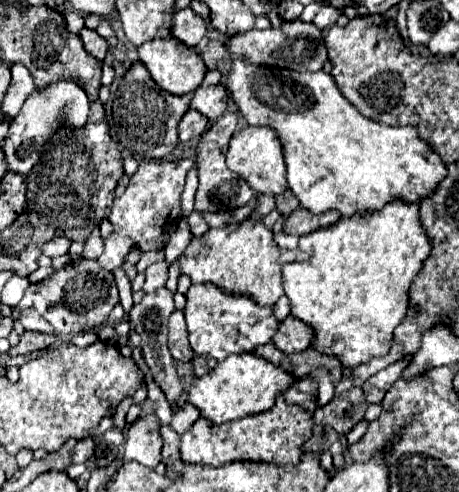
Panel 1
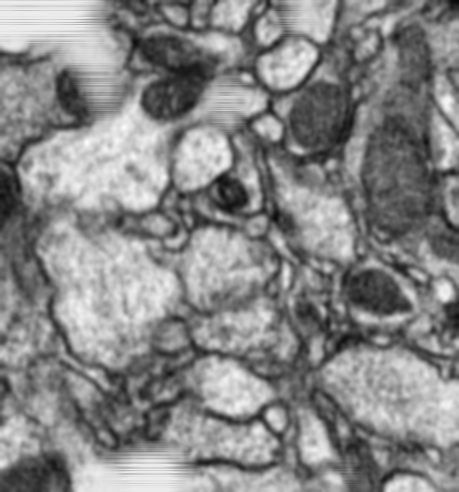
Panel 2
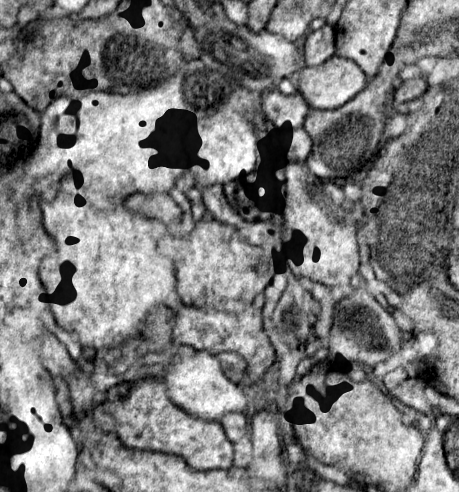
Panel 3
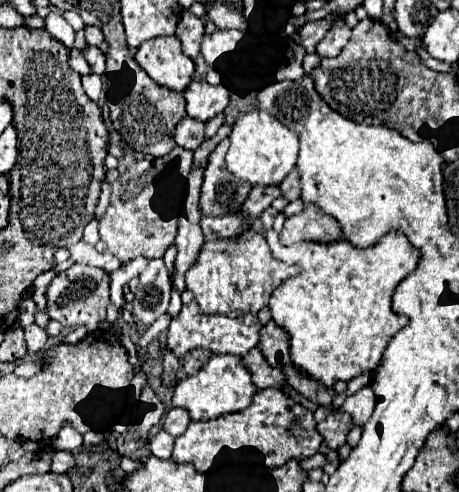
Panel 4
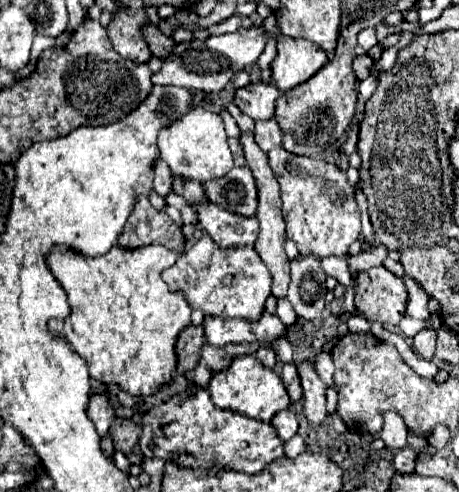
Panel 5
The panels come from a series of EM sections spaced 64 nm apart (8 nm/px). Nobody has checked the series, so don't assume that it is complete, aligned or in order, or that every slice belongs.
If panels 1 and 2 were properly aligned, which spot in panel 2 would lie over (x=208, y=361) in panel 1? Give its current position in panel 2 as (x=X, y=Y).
(x=250, y=361)

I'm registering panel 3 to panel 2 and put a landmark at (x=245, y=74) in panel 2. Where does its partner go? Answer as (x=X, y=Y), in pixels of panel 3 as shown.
(x=286, y=83)

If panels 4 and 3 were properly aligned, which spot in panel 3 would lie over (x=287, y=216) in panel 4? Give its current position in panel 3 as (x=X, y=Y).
(x=180, y=203)

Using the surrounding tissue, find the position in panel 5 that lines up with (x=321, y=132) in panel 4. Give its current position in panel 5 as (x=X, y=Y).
(x=137, y=132)

